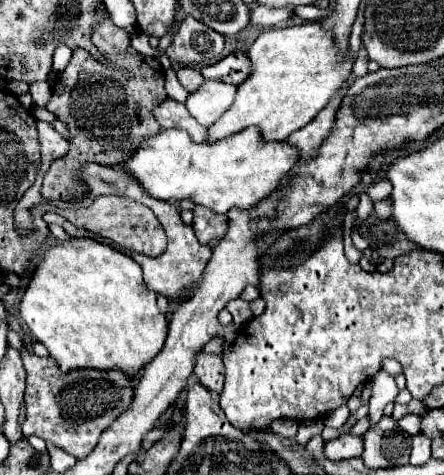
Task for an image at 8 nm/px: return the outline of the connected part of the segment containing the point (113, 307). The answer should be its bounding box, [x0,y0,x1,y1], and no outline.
[19,238,167,374]

